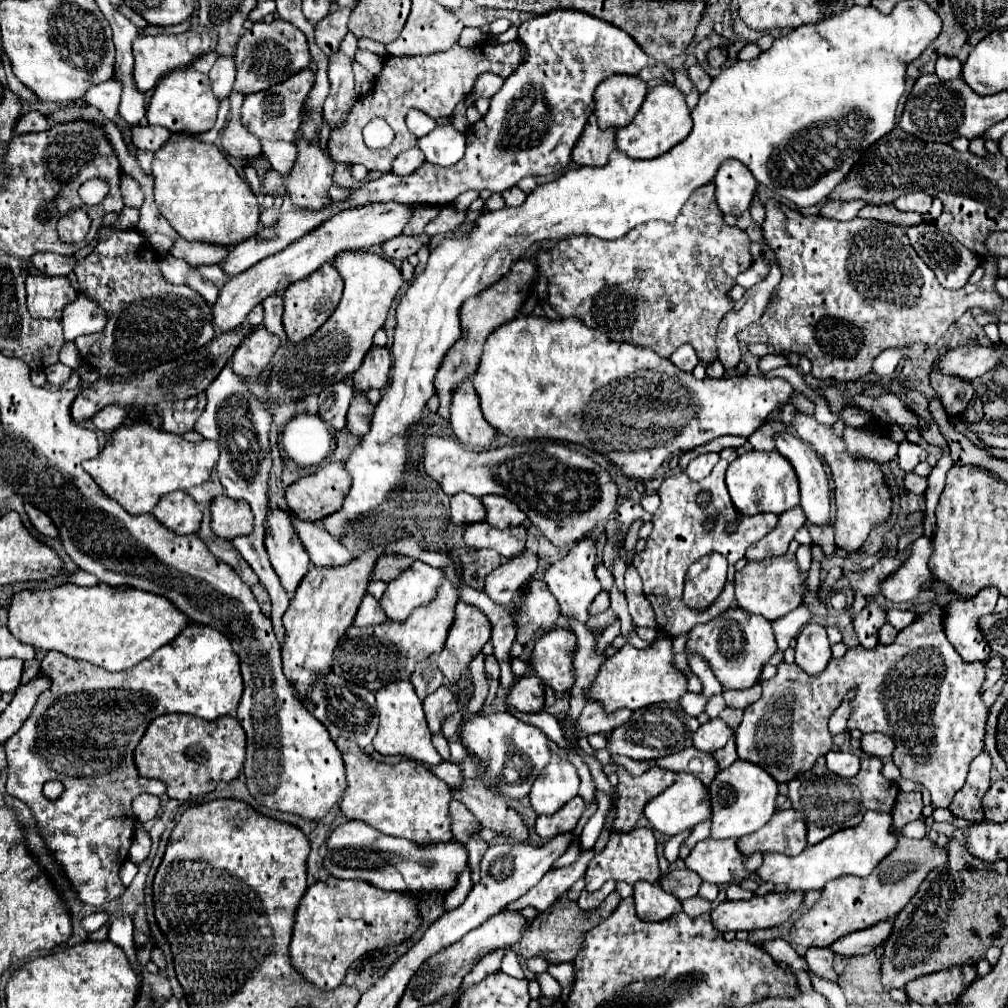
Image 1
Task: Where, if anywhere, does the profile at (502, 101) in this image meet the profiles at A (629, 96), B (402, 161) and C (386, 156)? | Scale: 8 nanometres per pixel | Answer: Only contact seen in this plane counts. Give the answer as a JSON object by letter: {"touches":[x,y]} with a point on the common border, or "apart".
{"A":{"touches":[603,81]},"B":{"touches":[406,175]},"C":{"touches":[523,59]}}

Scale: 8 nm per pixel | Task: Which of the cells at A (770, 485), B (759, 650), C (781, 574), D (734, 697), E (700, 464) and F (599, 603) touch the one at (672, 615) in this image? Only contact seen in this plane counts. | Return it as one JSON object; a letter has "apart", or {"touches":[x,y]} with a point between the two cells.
{"A":{"touches":[733,504]},"B":{"touches":[712,619]},"C":{"touches":[734,588]},"D":"apart","E":{"touches":[704,477]},"F":"apart"}

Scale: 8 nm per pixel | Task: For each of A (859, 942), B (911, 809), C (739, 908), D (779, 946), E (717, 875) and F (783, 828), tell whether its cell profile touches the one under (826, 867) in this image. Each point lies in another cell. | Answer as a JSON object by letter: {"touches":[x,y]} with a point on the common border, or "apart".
{"A":"apart","B":{"touches":[901,826]},"C":{"touches":[796,891]},"D":"apart","E":{"touches":[761,864]},"F":{"touches":[784,853]}}

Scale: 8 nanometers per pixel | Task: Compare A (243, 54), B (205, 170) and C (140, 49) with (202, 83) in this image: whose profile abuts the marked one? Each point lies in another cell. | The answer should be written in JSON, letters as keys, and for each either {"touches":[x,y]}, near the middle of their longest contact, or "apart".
{"A":"apart","B":{"touches":[184,134]},"C":{"touches":[165,76]}}

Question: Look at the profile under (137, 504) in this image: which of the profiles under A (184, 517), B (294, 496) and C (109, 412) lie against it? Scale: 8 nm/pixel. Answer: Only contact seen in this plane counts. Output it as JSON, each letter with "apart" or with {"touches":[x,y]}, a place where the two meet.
{"A":{"touches":[164,495]},"B":"apart","C":{"touches":[116,429]}}

